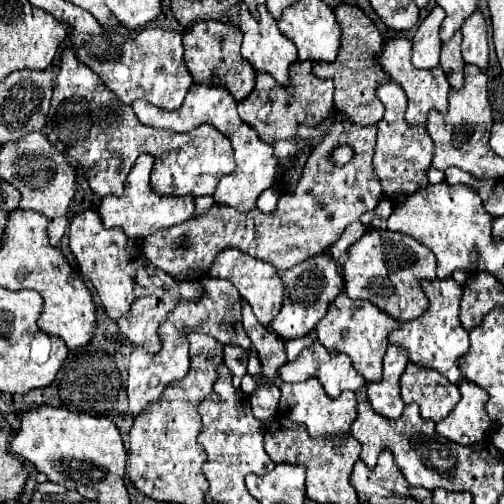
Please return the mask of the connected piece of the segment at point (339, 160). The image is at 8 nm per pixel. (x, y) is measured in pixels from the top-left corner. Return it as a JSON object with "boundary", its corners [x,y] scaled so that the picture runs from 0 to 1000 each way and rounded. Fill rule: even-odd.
{"boundary":[[[687,284],[667,288],[667,292],[651,304],[651,319],[655,319],[659,327],[687,327],[687,323],[694,323],[698,312],[702,312],[702,296],[698,296],[694,288],[687,288]]]}

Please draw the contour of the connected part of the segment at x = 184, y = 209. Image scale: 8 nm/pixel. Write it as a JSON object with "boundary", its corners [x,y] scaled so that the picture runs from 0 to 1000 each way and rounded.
{"boundary":[[[278,308],[254,343],[246,383],[238,391],[226,391],[226,387],[202,391],[194,423],[202,431],[206,450],[242,450],[254,470],[286,474],[290,466],[298,466],[321,450],[365,442],[381,431],[381,423],[385,423],[385,391],[381,387],[377,391],[313,391],[302,383],[302,371],[298,371],[302,323],[306,319],[298,308]]]}

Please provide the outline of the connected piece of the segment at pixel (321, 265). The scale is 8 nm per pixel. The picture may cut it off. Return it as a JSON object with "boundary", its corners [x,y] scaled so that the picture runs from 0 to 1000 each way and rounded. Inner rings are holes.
{"boundary":[[[655,502],[627,506],[623,514],[607,514],[607,522],[567,534],[556,554],[567,565],[563,601],[560,601],[560,617],[536,641],[536,653],[548,665],[556,665],[560,673],[587,673],[587,669],[611,665],[627,649],[627,641],[647,625],[647,609],[679,577],[679,546],[671,542],[667,522],[655,510]],[[575,573],[579,573],[579,581],[575,581]]]}

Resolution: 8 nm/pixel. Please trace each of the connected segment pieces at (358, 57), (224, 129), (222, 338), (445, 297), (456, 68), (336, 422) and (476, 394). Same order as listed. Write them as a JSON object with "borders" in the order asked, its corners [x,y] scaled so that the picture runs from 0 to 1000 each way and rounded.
{"borders":[[[[679,6],[663,14],[663,30],[679,58],[671,113],[659,125],[623,121],[619,145],[631,157],[663,161],[663,216],[667,220],[683,224],[702,248],[746,248],[762,228],[762,212],[754,196],[742,188],[742,177],[750,173],[750,165],[770,157],[770,149],[758,141],[758,133],[750,133],[750,121],[742,117],[742,109],[750,109],[762,77],[750,54],[738,46],[738,38],[722,30],[706,10]]],[[[381,169],[365,204],[357,208],[357,216],[329,224],[290,200],[274,200],[262,208],[270,232],[278,236],[278,244],[306,252],[306,256],[337,256],[337,260],[381,260],[401,244],[425,248],[437,264],[444,264],[468,304],[468,335],[440,351],[429,383],[425,383],[425,399],[440,403],[440,407],[456,407],[480,423],[496,419],[508,411],[508,395],[512,387],[532,375],[544,363],[548,351],[548,335],[556,327],[556,315],[544,308],[544,296],[532,284],[520,284],[520,276],[512,272],[512,264],[488,248],[472,224],[468,224],[468,200],[460,196],[460,188],[444,177],[444,173],[413,173],[413,169]]],[[[401,550],[397,565],[405,569],[405,581],[393,597],[357,597],[345,617],[333,621],[329,637],[317,645],[313,665],[321,673],[321,692],[310,704],[290,700],[282,688],[266,692],[262,704],[254,708],[254,804],[262,827],[278,823],[290,804],[302,804],[317,792],[325,768],[341,760],[345,752],[361,752],[377,728],[377,708],[373,708],[373,673],[369,665],[385,653],[397,653],[421,669],[429,669],[437,681],[460,681],[476,685],[484,692],[496,692],[496,673],[480,653],[480,625],[472,609],[472,577],[464,577],[464,565],[448,562],[444,554],[425,554],[425,550]]],[[[893,550],[893,554],[837,554],[837,577],[849,589],[853,605],[849,613],[817,637],[790,637],[794,649],[774,661],[774,681],[786,681],[802,692],[810,692],[813,716],[825,724],[857,728],[873,736],[881,748],[893,752],[893,760],[909,760],[917,752],[909,736],[905,712],[929,696],[929,661],[909,637],[909,609],[917,593],[917,569]]],[[[905,62],[893,81],[877,85],[877,105],[873,105],[873,133],[885,145],[885,153],[901,177],[917,173],[917,165],[921,165],[921,153],[917,153],[921,117],[913,109],[913,85],[917,85],[917,65]]],[[[623,748],[599,760],[560,760],[556,776],[560,776],[556,808],[552,808],[556,823],[603,839],[615,863],[623,867],[655,863],[655,859],[690,859],[694,839],[706,831],[706,788],[698,776],[683,776],[671,792],[659,792],[639,776],[639,764]]],[[[917,752],[909,760],[917,792],[909,804],[893,815],[889,827],[865,839],[865,855],[913,883],[937,883],[964,871],[972,859],[976,835],[964,819],[964,796],[968,784],[956,776],[956,768],[933,760],[929,752]]]]}

